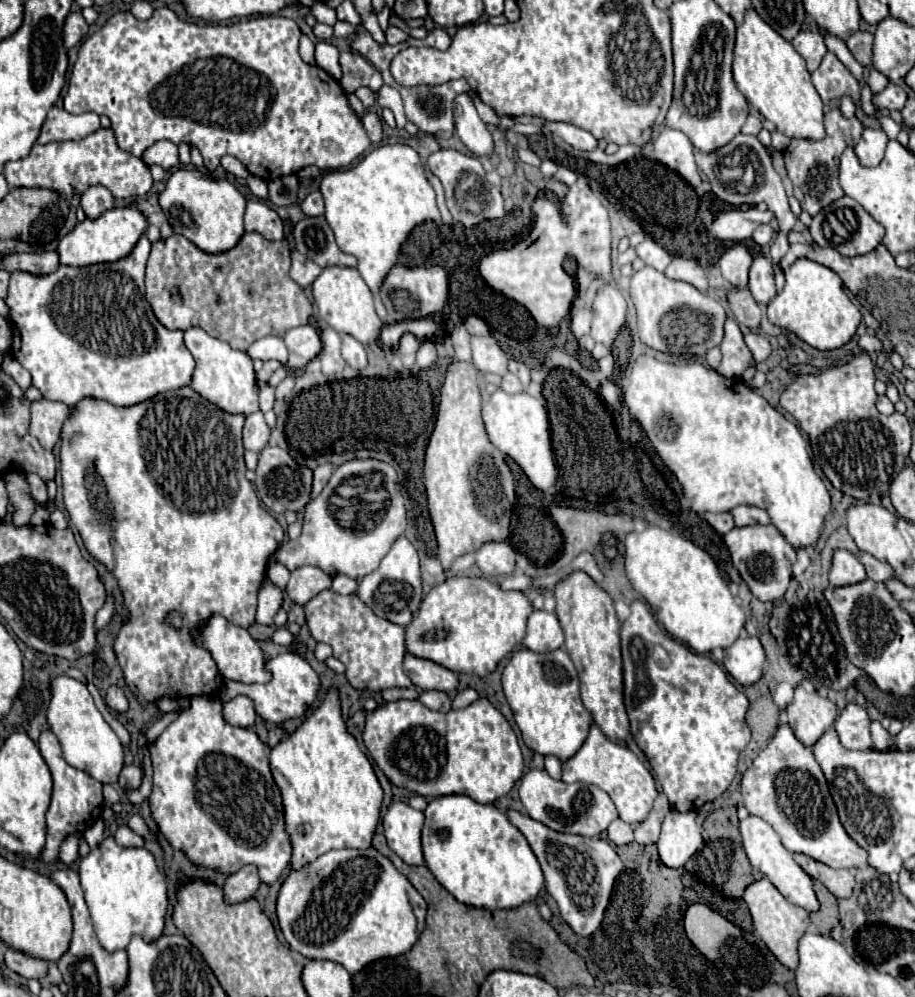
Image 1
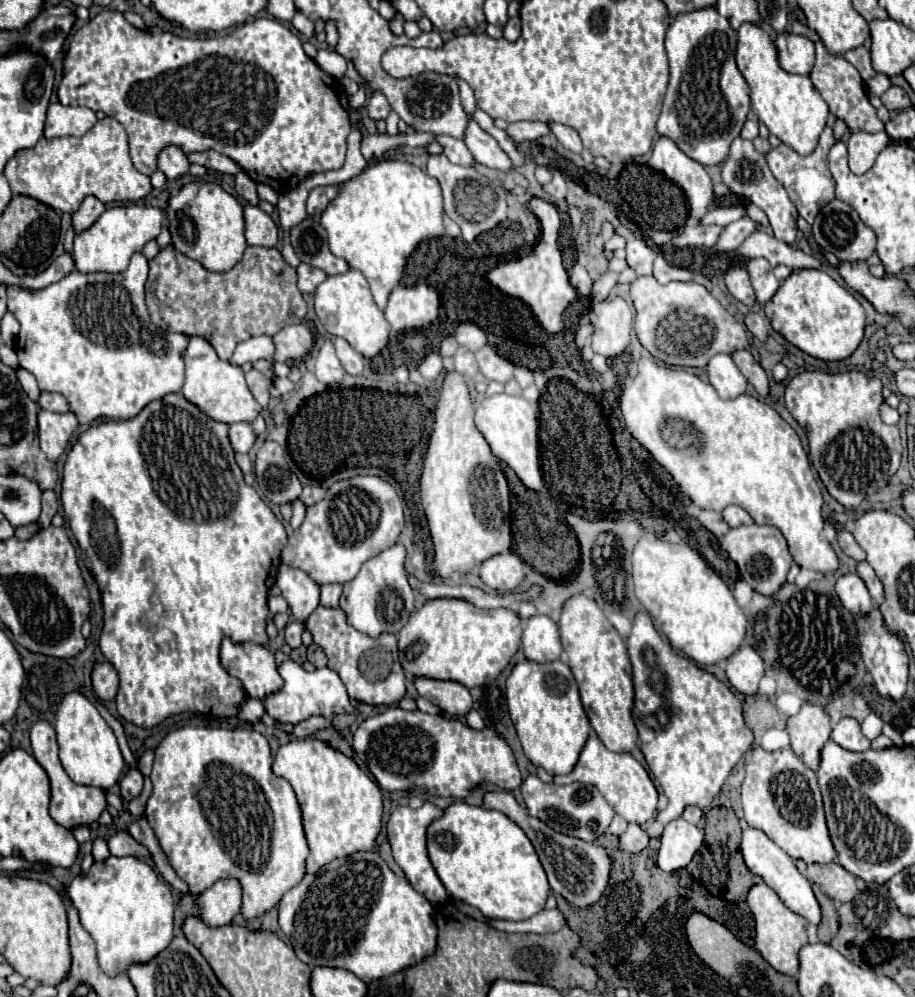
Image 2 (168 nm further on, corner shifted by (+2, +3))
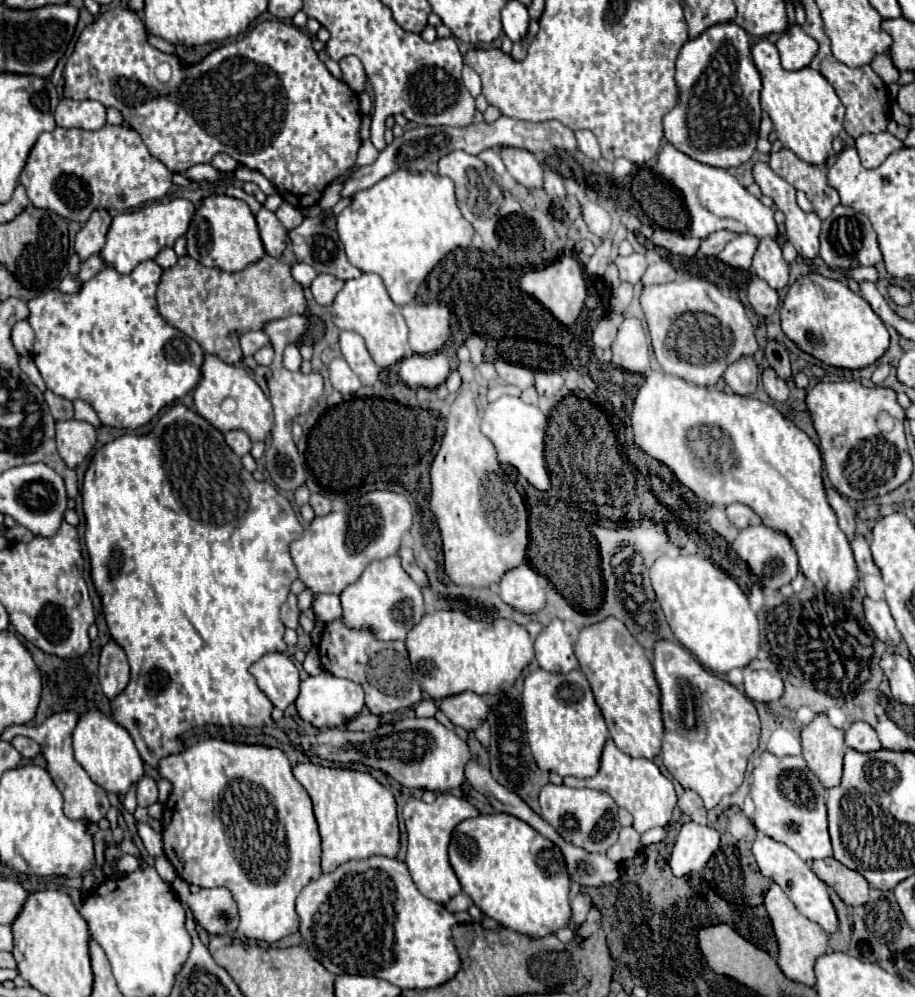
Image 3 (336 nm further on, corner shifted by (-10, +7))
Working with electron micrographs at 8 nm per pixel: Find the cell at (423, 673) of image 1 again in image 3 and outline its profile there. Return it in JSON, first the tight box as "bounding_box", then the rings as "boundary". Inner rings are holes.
{"bounding_box":[439,691,487,731],"boundary":[[[465,691],[453,697],[447,697],[443,701],[439,701],[439,709],[447,715],[447,719],[467,731],[475,731],[479,729],[485,719],[487,719],[487,705],[483,703],[483,699],[477,693]]]}

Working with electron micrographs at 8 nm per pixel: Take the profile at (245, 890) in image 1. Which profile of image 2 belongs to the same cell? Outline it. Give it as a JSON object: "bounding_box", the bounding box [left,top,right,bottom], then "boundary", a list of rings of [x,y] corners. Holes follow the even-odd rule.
{"bounding_box":[197,879,241,925],"boundary":[[[219,879],[197,897],[197,903],[201,907],[199,915],[207,925],[227,925],[241,911],[241,883],[237,879]]]}

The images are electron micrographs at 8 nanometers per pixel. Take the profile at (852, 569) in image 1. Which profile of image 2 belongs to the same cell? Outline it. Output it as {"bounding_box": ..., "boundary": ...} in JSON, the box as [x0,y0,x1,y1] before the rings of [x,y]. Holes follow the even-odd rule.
{"bounding_box":[837,573,873,615],"boundary":[[[847,573],[837,579],[837,595],[853,615],[865,615],[873,609],[873,599],[857,573]]]}

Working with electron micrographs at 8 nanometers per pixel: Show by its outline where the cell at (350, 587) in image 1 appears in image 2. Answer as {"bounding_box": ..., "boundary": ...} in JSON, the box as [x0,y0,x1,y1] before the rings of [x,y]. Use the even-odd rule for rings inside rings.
{"bounding_box":[321,583,341,607],"boundary":[[[329,583],[321,587],[321,605],[325,607],[337,607],[339,605],[339,597],[341,597],[341,583]]]}

